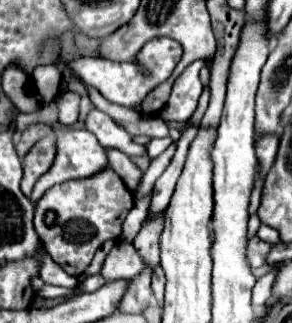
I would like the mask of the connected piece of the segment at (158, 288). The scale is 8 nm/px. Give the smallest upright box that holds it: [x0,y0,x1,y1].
[152,266,166,306]

